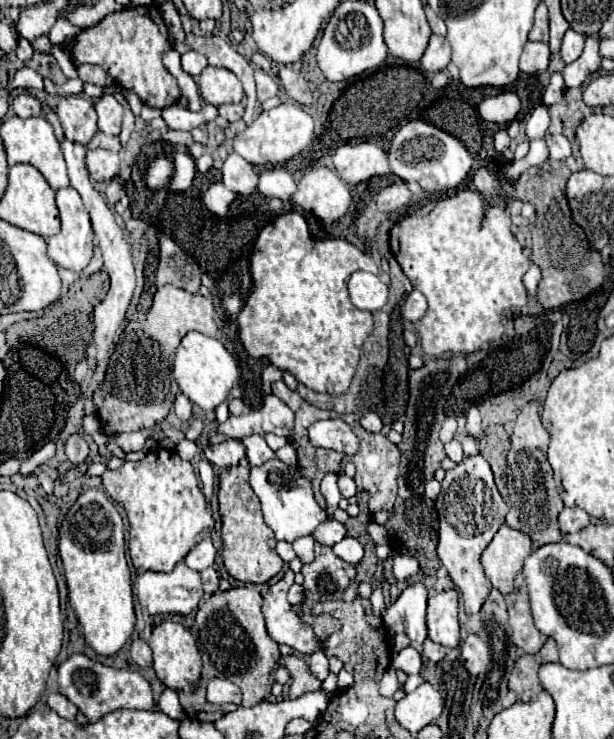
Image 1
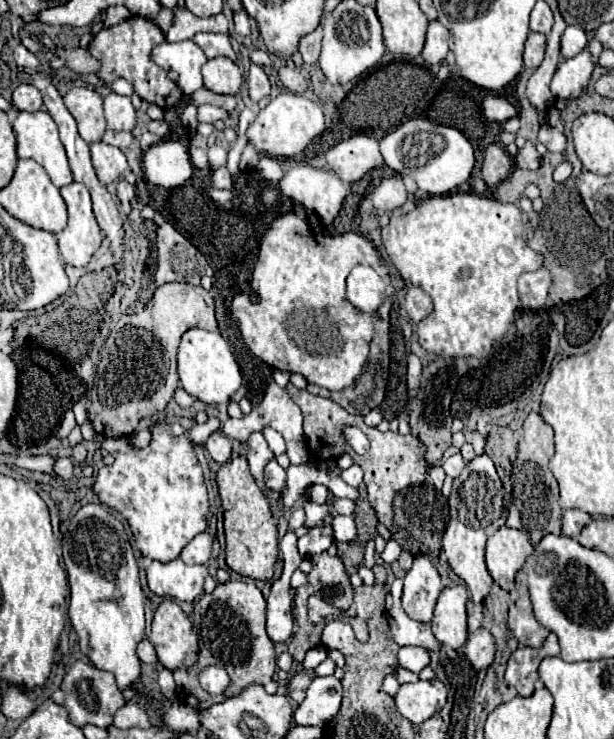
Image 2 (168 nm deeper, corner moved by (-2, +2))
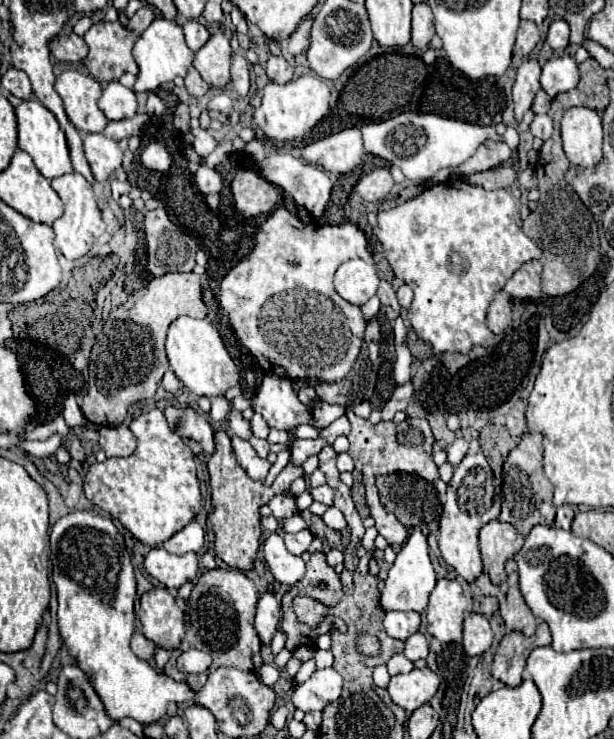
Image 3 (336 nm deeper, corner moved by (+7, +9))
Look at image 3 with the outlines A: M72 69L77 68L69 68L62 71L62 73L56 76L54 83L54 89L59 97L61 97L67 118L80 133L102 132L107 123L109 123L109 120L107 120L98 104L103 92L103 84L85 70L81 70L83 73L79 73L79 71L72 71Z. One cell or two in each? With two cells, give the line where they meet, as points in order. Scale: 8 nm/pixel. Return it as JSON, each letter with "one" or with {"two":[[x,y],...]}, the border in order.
{"A":"one"}

